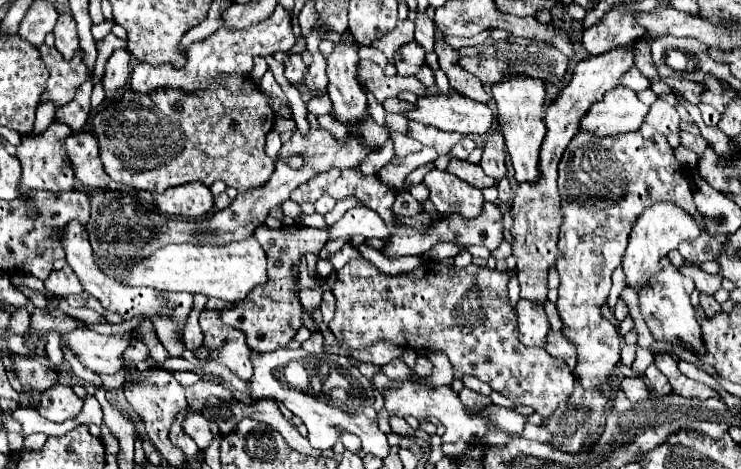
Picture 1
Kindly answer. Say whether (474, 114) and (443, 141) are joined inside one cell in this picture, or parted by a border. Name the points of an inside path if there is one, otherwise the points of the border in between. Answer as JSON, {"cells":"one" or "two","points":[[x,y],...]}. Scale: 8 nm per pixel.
{"cells":"two","points":[[409,121],[417,121],[419,124],[431,125],[435,128],[442,129],[442,131],[456,132],[462,134],[463,136]]}

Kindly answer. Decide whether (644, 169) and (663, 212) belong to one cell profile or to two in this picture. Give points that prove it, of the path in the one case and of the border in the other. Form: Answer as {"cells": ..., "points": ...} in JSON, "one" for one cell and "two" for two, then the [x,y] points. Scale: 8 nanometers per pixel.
{"cells":"two","points":[[630,234],[644,209],[659,202],[676,204],[680,209],[683,209],[683,212],[687,213],[687,216],[691,216],[695,220],[699,230]]}

